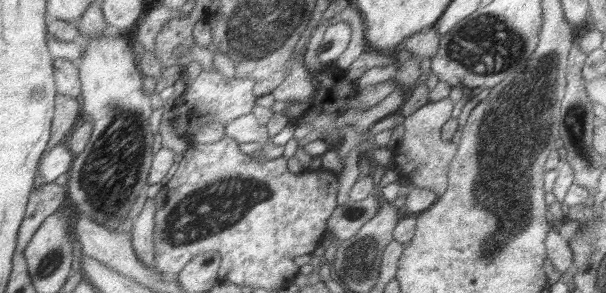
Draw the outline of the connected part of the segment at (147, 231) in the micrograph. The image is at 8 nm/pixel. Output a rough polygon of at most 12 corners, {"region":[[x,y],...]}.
{"region":[[146,198],[132,220],[132,250],[146,268],[152,260],[156,202]]}

